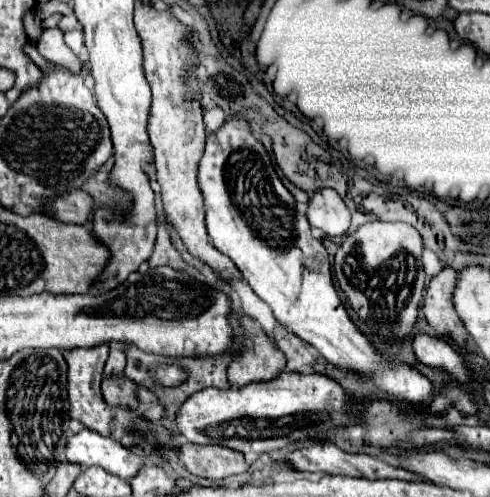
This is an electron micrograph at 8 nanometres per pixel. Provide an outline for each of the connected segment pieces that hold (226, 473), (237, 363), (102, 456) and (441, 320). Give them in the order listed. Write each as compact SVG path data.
M184 443L178 447L178 457L190 473L206 479L224 479L236 473L244 473L248 469L244 455L228 447L200 447L194 443Z
M248 315L240 317L244 329L244 347L228 365L228 381L234 387L244 387L254 381L270 381L286 367L284 353L268 339L260 323Z
M84 429L70 437L66 445L66 457L70 463L78 463L82 467L98 465L122 479L132 479L144 467L144 461L120 441L114 441L90 429Z
M450 267L442 269L436 277L430 279L428 295L426 295L426 317L430 327L436 331L438 337L452 339L458 347L466 349L468 333L454 311L452 295L456 287L458 273Z

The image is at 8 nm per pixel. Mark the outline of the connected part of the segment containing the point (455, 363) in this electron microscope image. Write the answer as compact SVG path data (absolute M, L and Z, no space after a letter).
M416 335L412 345L418 361L422 361L424 365L444 369L458 383L470 383L472 371L466 367L464 357L458 351L454 351L444 339L430 335Z

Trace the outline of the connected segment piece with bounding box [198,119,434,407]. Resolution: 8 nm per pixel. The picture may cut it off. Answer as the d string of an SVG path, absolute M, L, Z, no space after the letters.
M228 119L222 129L218 129L216 133L212 133L206 139L206 151L200 161L198 181L200 181L200 191L202 191L204 203L206 203L208 235L214 243L214 247L234 261L234 265L240 269L244 281L272 309L278 323L282 323L290 333L298 335L302 341L316 347L318 353L326 361L330 361L338 367L344 367L344 369L358 371L362 377L370 379L376 387L380 387L388 395L400 397L416 407L428 403L428 399L434 393L432 383L412 365L386 361L380 353L376 353L372 343L358 331L358 327L348 317L348 311L342 305L342 301L334 289L334 283L332 283L328 253L326 253L322 241L312 237L308 219L302 213L298 213L298 209L296 209L296 201L302 209L308 207L308 199L310 199L308 193L304 193L302 189L292 185L284 175L282 175L282 181L278 179L266 149L250 133L246 121Z

